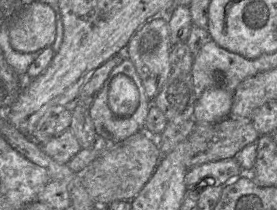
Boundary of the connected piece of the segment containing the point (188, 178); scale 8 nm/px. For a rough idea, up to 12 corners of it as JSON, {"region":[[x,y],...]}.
{"region":[[235,159],[190,168],[187,188],[226,185],[243,174]]}

